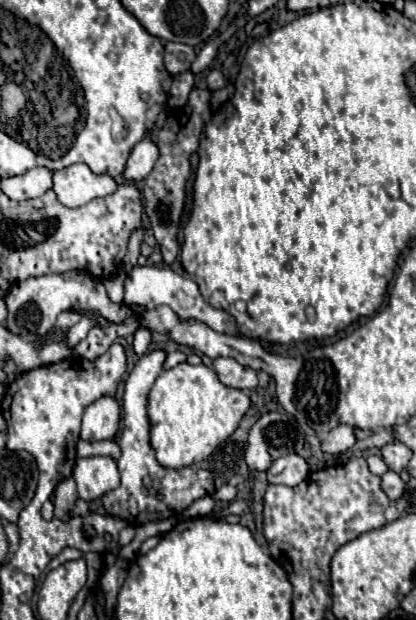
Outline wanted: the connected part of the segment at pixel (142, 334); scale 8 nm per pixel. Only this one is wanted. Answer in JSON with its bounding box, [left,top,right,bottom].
[133,328,151,356]

